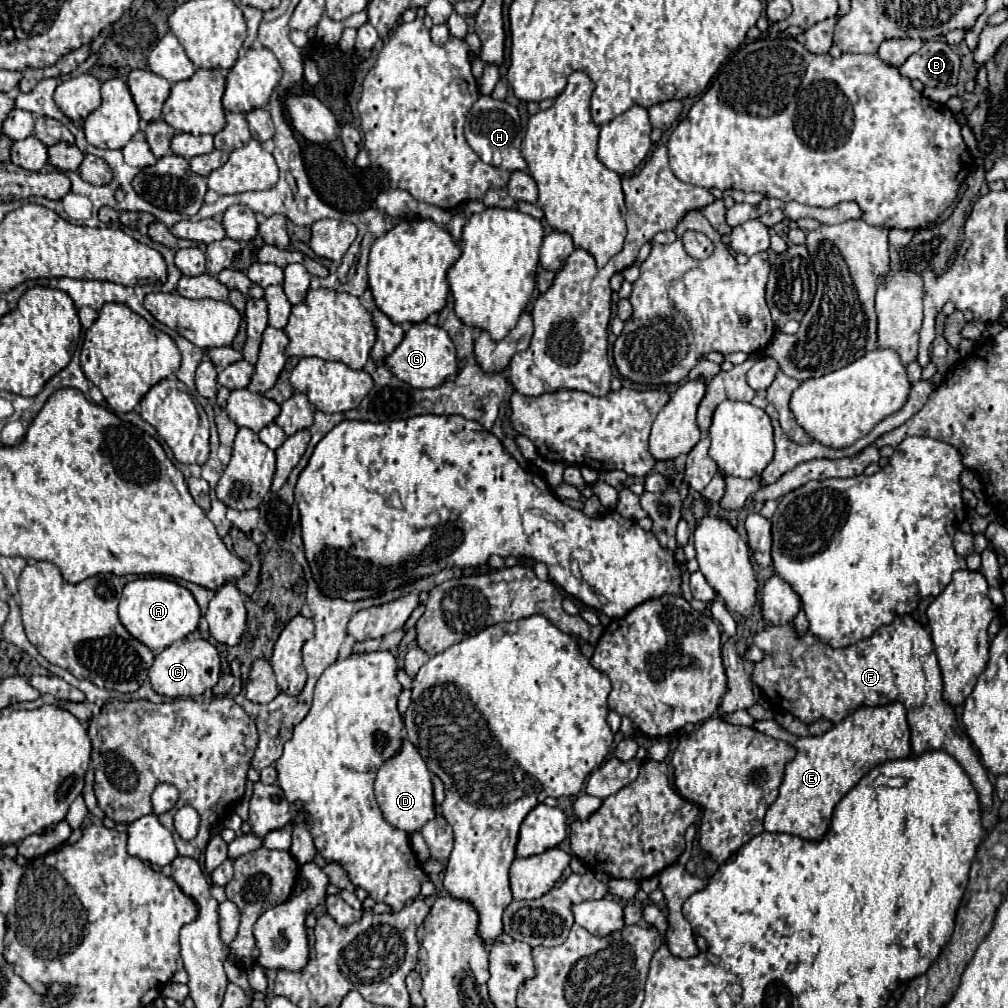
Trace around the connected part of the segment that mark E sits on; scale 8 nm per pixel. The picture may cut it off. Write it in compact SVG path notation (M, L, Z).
M891 702L885 706L861 706L821 736L793 736L775 720L755 722L755 728L771 738L795 746L797 754L787 764L777 800L765 814L767 832L785 832L803 840L819 840L829 828L837 802L877 764L911 756L909 726L905 706Z

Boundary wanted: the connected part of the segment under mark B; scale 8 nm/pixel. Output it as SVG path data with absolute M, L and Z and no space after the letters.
M929 40L925 46L907 58L899 72L909 80L921 80L925 86L947 88L957 84L959 76L959 56L957 52L941 40Z

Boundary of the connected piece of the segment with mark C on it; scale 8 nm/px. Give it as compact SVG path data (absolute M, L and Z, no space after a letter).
M181 640L165 648L149 668L149 680L157 694L165 698L195 698L201 696L205 690L213 688L221 676L219 654L213 644L207 640Z

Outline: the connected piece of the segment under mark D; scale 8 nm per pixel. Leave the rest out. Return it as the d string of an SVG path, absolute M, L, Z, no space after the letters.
M403 738L399 752L379 768L377 780L375 780L375 796L377 796L379 808L385 816L385 820L391 826L395 826L395 828L399 828L407 834L421 830L421 826L425 822L435 818L431 772L427 770L427 766L425 766L421 754L417 752L417 748L407 738Z

